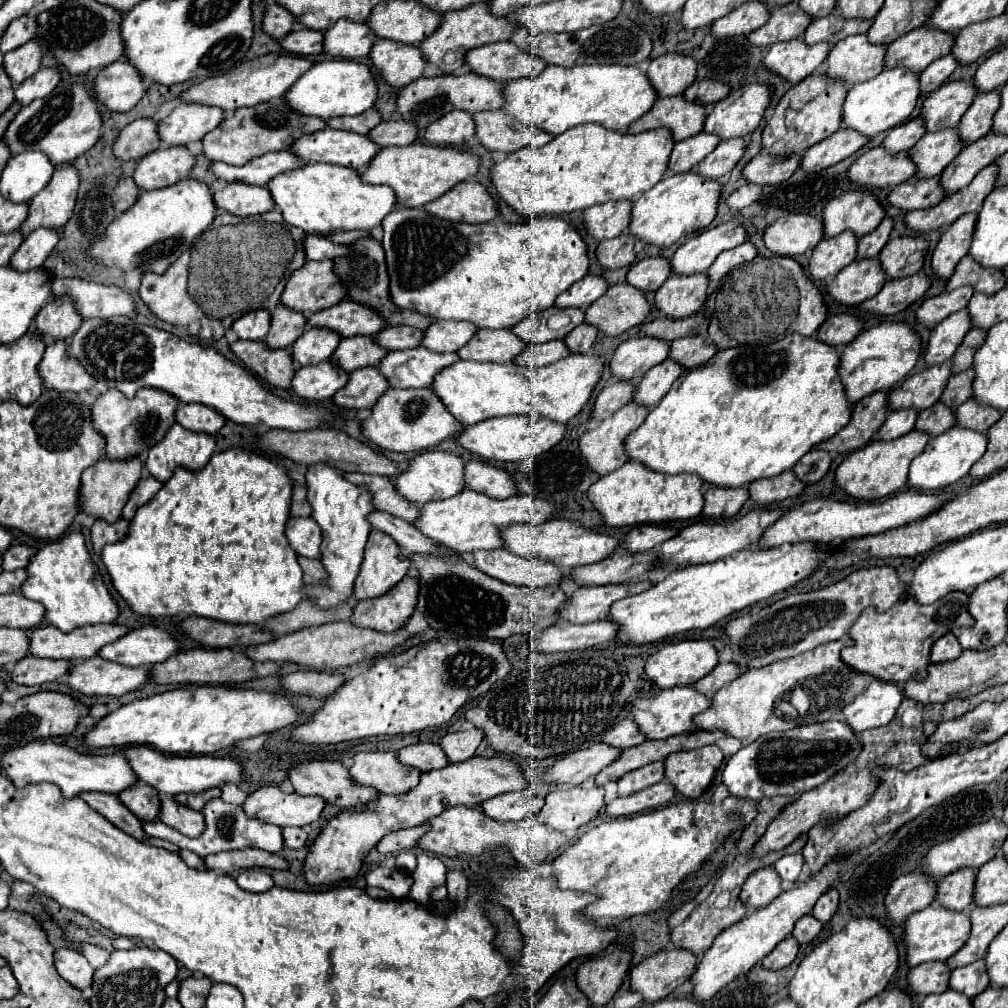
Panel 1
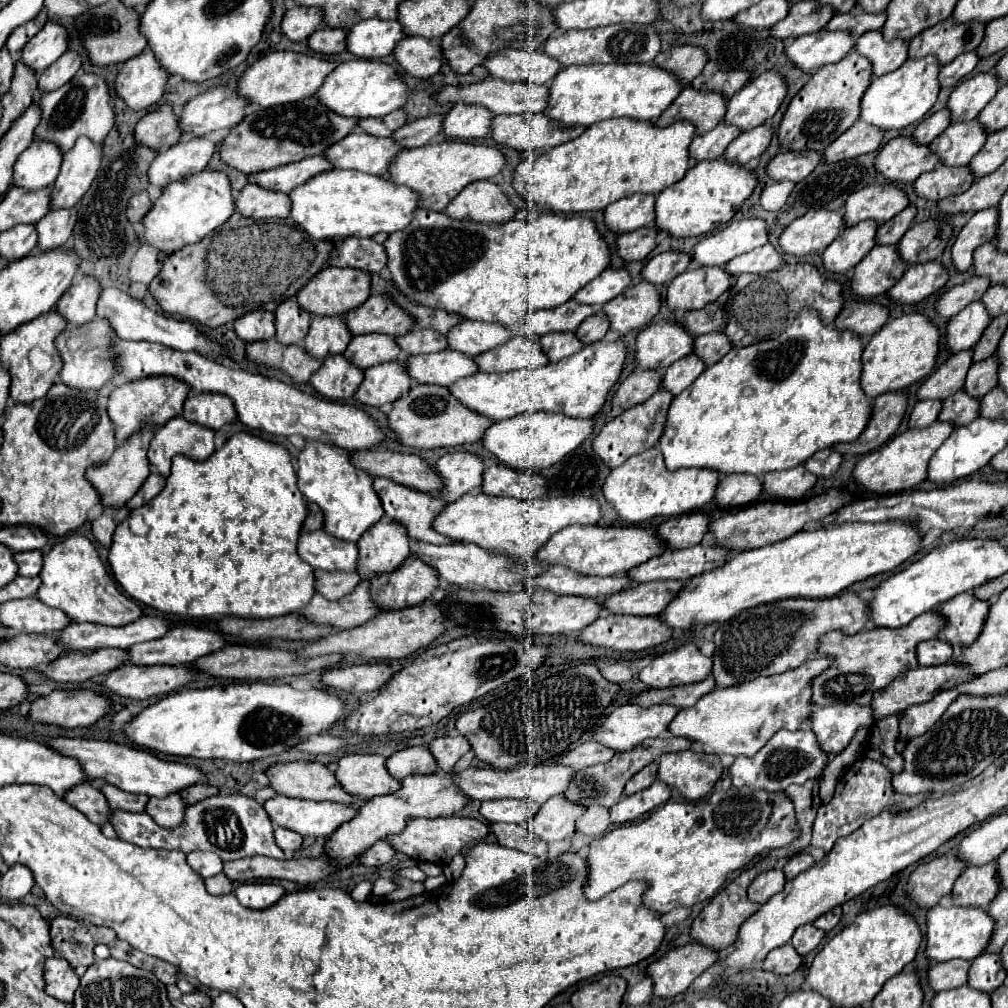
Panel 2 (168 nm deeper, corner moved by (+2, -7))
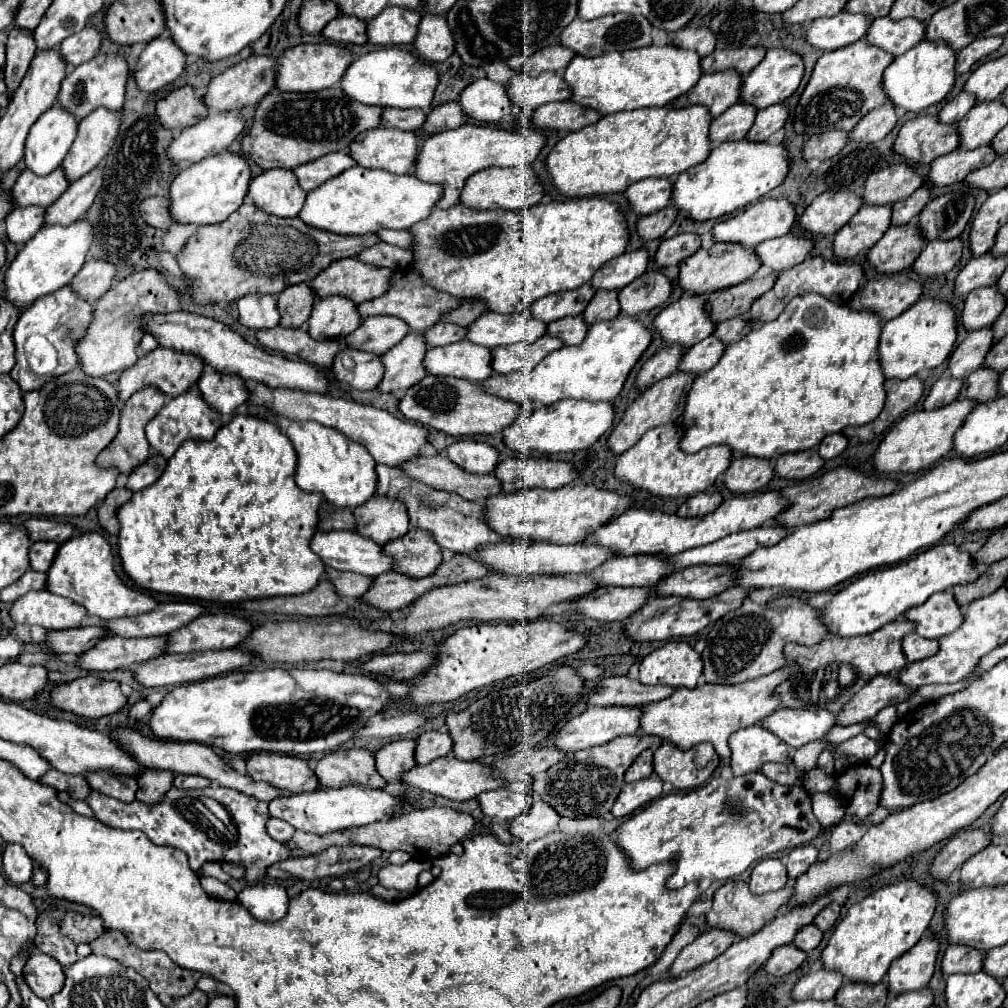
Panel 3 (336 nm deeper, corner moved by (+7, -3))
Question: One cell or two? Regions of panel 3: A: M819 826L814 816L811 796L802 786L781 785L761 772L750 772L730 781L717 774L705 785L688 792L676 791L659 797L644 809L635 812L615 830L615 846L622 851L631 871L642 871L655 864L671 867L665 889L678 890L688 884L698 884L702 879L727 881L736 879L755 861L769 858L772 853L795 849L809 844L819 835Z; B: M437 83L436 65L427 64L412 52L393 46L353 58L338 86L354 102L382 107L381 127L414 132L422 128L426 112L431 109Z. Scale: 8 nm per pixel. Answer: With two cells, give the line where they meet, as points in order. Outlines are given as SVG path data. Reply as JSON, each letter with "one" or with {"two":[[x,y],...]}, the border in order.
{"A":"one","B":{"two":[[384,109],[386,107],[418,107],[425,112]]}}

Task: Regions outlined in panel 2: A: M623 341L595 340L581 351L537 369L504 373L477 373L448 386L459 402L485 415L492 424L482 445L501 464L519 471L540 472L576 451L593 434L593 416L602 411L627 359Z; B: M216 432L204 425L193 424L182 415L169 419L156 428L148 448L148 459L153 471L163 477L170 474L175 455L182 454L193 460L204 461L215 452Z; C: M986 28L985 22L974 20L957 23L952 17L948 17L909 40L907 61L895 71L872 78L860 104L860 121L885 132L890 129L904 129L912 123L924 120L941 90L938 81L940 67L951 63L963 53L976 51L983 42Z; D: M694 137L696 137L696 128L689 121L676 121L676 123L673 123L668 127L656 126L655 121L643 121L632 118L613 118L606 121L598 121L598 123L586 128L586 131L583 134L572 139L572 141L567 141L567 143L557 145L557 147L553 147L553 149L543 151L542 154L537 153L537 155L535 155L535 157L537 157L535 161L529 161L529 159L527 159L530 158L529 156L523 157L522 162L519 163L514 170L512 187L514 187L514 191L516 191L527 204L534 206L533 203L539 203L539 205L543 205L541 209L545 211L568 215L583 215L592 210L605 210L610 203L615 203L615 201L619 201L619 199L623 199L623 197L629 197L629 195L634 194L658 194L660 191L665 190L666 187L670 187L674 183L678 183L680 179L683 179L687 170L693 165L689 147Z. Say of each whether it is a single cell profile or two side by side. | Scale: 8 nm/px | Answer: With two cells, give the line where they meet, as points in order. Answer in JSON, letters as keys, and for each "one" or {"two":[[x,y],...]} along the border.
{"A":{"two":[[591,418],[571,417],[564,413],[539,410],[493,421]]},"B":"one","C":{"two":[[908,58],[919,58],[931,54],[941,65]]},"D":"one"}

